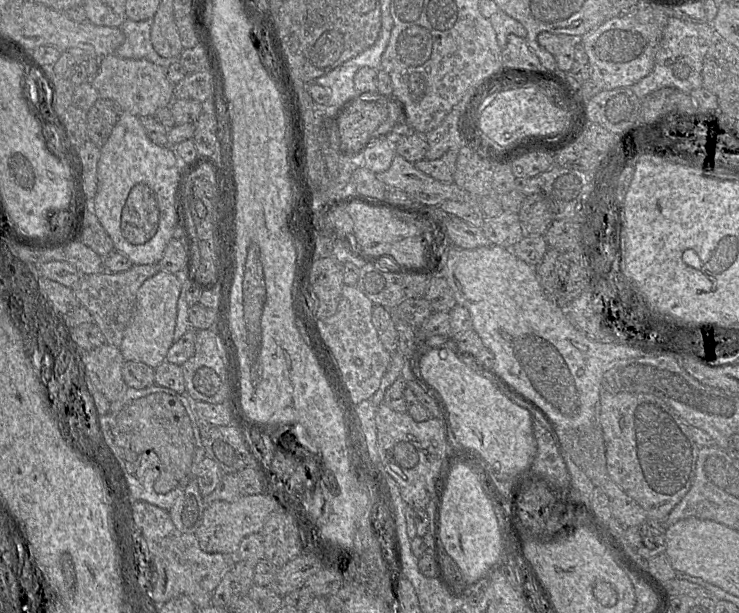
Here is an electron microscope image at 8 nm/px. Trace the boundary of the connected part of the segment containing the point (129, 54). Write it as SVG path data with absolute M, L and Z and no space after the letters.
M127 18L119 27L124 34L124 42L114 54L120 58L147 59L163 68L179 61L179 57L164 58L154 50L150 39L152 21L133 21Z

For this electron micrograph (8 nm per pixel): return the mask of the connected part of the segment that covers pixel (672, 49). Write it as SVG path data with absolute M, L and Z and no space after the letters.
M670 17L658 45L653 71L631 86L631 90L642 102L647 95L662 88L676 88L685 94L702 88L703 62L713 44L715 31L712 23L692 23Z

